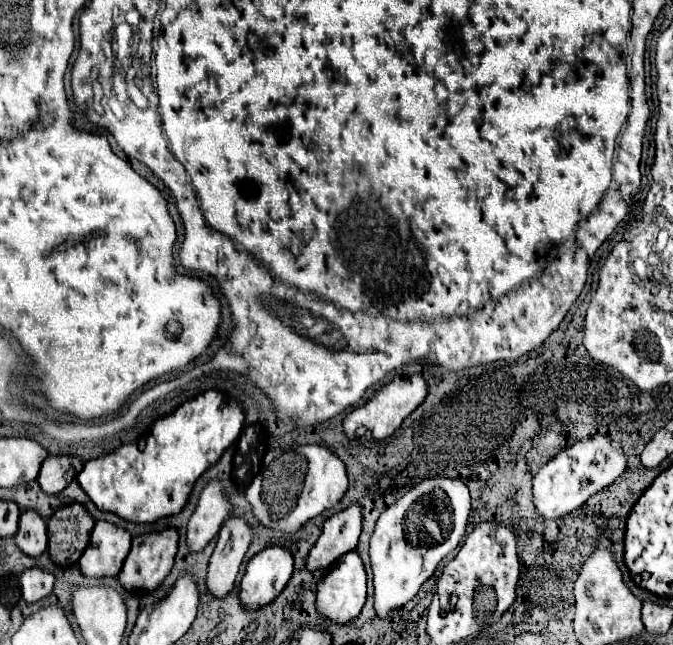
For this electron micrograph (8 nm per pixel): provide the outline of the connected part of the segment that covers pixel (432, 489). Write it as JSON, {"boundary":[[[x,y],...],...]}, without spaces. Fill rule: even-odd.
{"boundary":[[[429,477],[411,487],[399,501],[389,505],[371,535],[371,567],[375,587],[375,611],[385,617],[417,595],[421,585],[435,573],[439,561],[451,553],[465,535],[471,511],[469,489],[459,479]]]}

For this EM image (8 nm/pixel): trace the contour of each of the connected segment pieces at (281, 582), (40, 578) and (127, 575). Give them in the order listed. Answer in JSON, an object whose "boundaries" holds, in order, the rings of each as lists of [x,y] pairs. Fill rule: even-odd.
{"boundaries":[[[[277,545],[259,551],[247,565],[241,579],[241,603],[247,609],[259,609],[281,593],[293,573],[293,555]]],[[[41,567],[25,569],[21,575],[21,591],[23,591],[25,601],[35,603],[35,601],[47,597],[53,589],[53,581],[55,581],[53,573],[45,571]]],[[[175,527],[163,529],[159,533],[145,533],[133,539],[133,547],[129,551],[129,557],[123,563],[123,569],[119,573],[119,581],[129,591],[153,591],[161,585],[161,581],[169,575],[173,567],[173,559],[177,553],[177,541],[179,533]]]]}

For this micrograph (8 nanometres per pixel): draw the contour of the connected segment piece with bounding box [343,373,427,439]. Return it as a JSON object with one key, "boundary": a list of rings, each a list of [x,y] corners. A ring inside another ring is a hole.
{"boundary":[[[409,375],[407,379],[395,377],[391,383],[383,385],[375,391],[375,395],[355,411],[351,411],[343,419],[343,429],[349,437],[373,437],[373,439],[385,439],[389,437],[407,415],[411,415],[427,397],[427,381],[421,375]]]}

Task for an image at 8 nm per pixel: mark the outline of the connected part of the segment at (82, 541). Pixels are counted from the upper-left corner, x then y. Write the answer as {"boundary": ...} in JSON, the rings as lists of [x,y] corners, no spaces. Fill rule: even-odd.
{"boundary":[[[71,503],[59,507],[47,519],[49,555],[61,567],[71,567],[79,561],[89,545],[95,519],[87,513],[85,505]]]}

